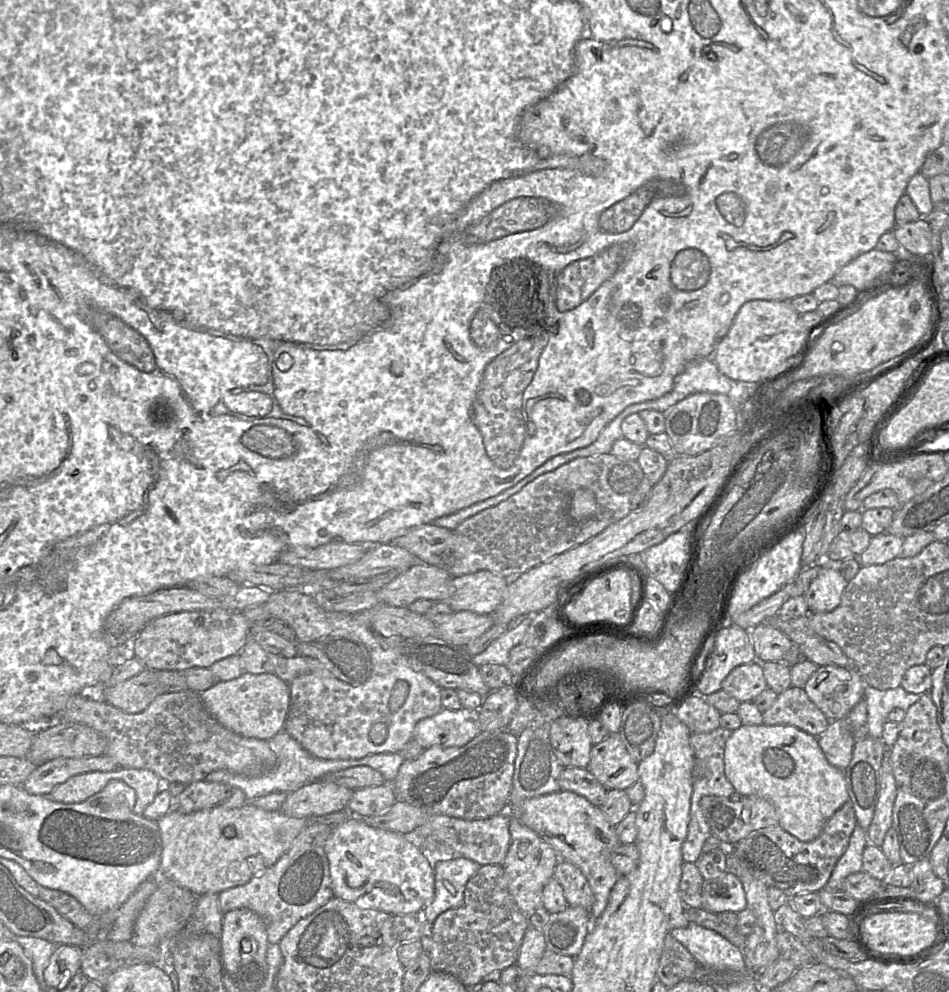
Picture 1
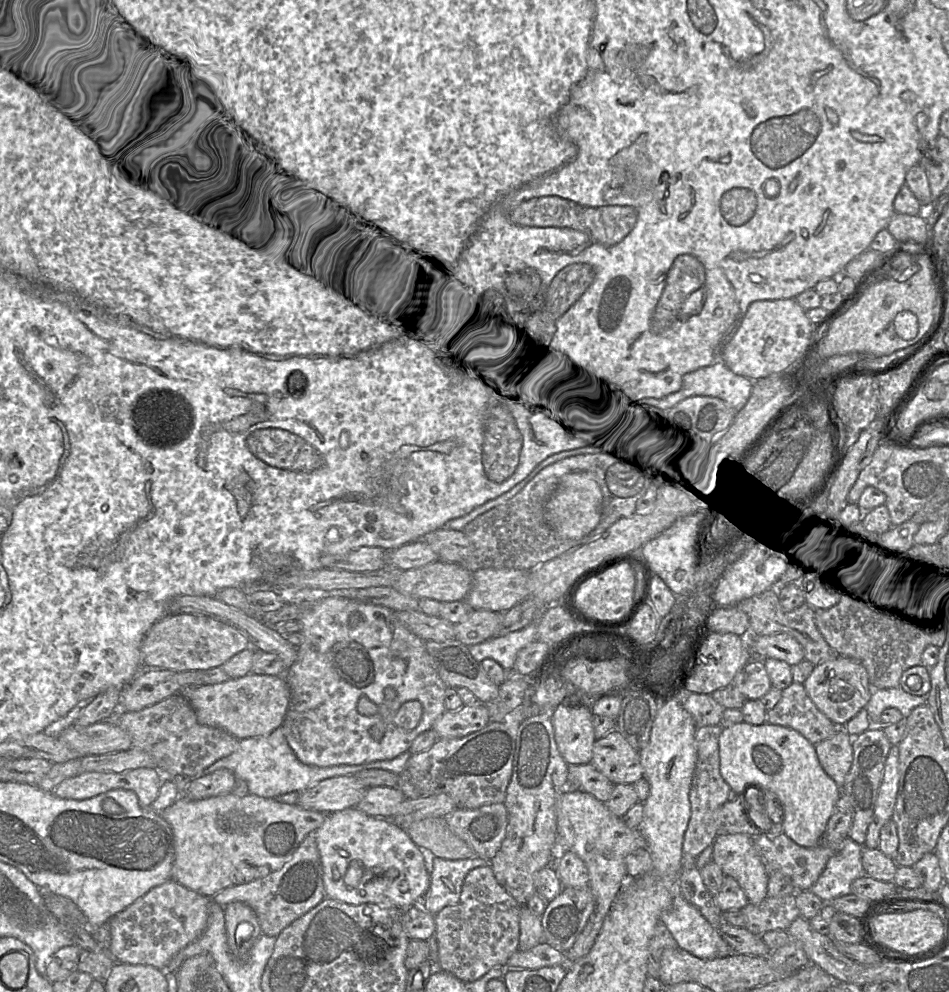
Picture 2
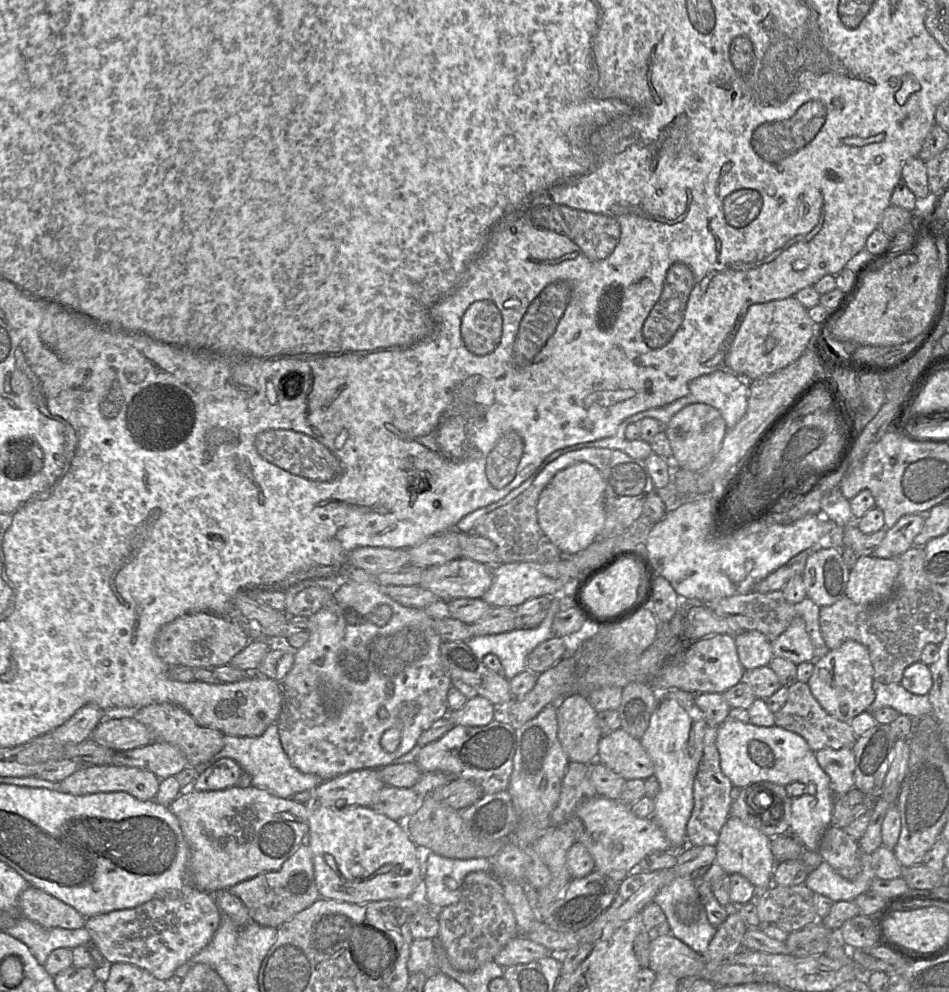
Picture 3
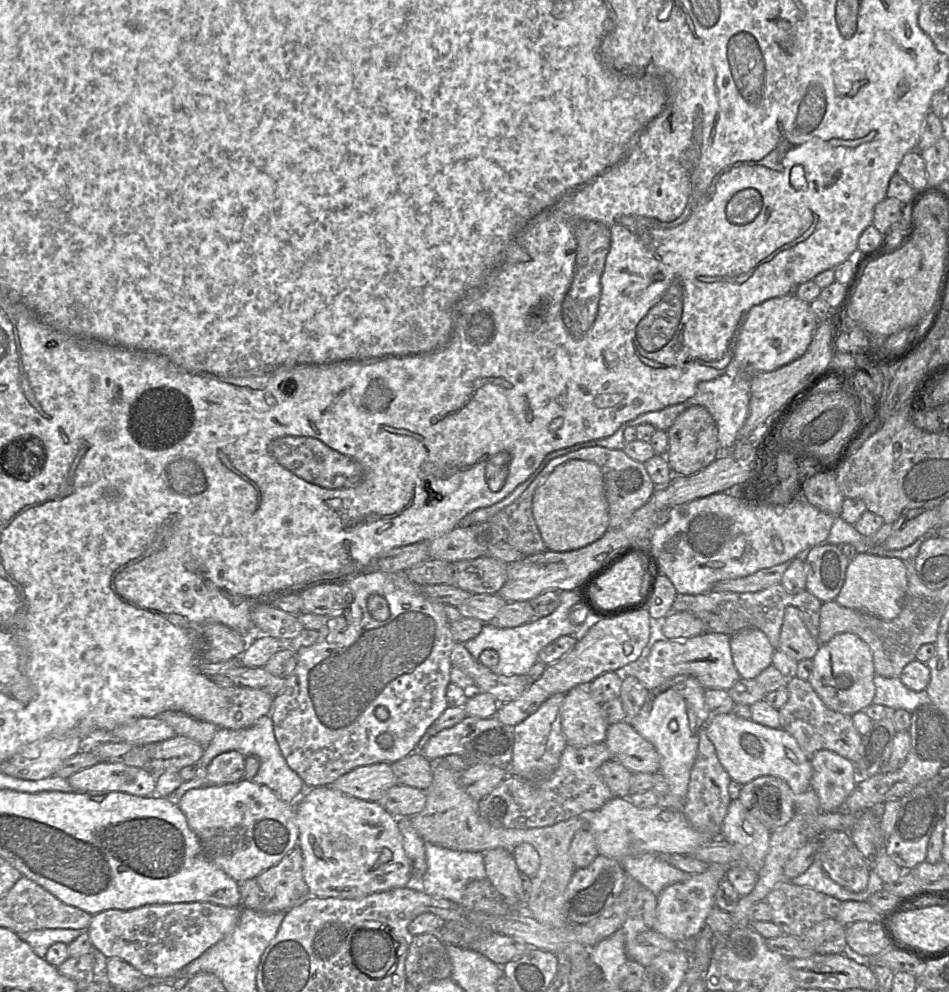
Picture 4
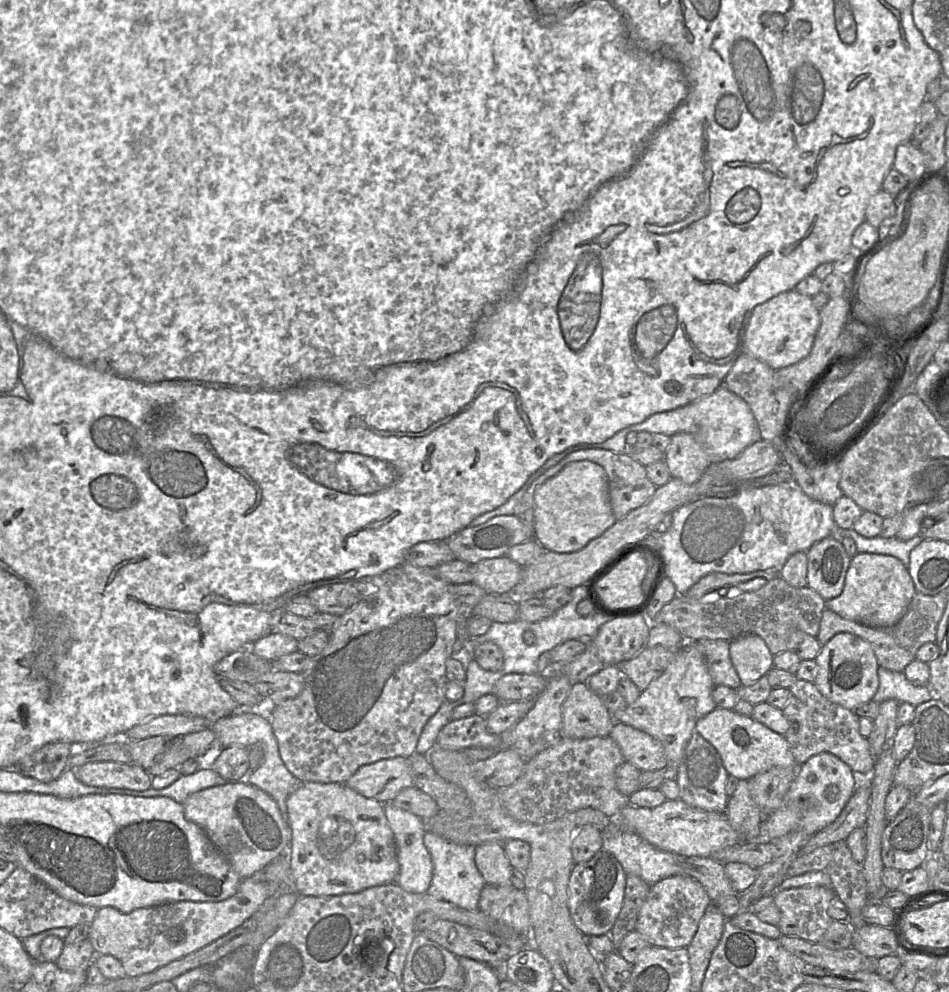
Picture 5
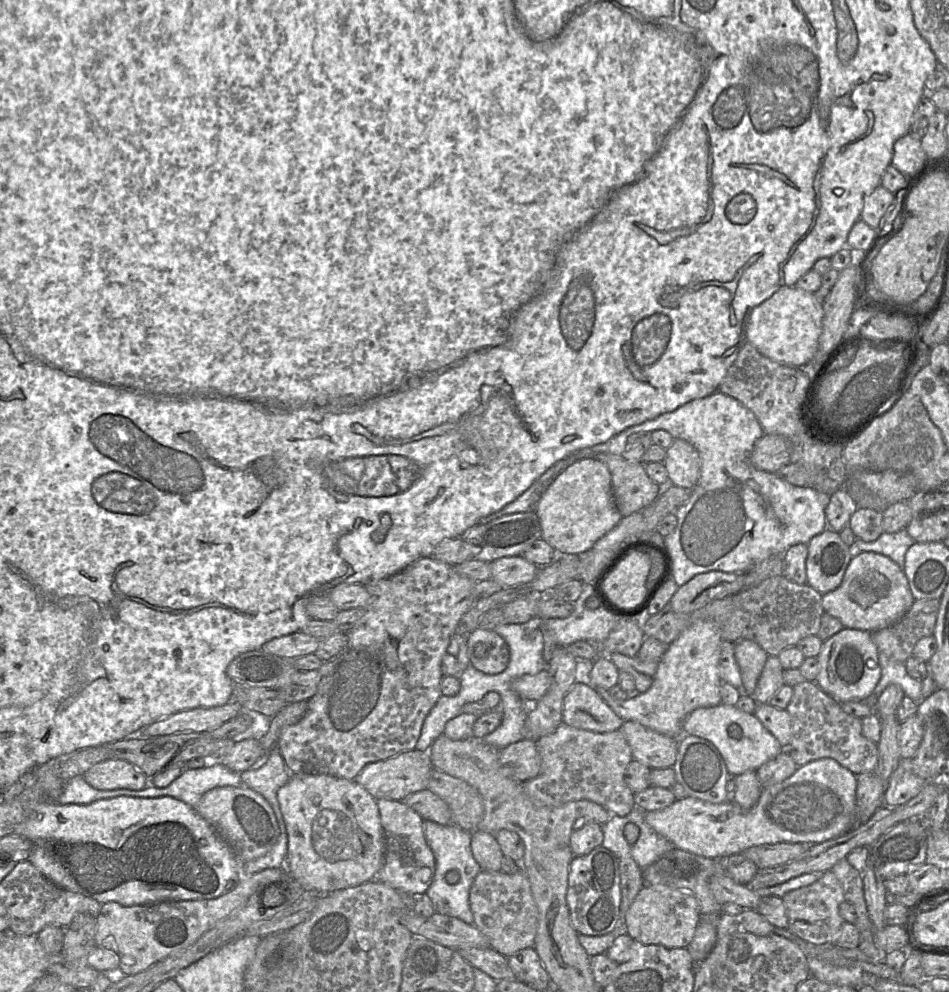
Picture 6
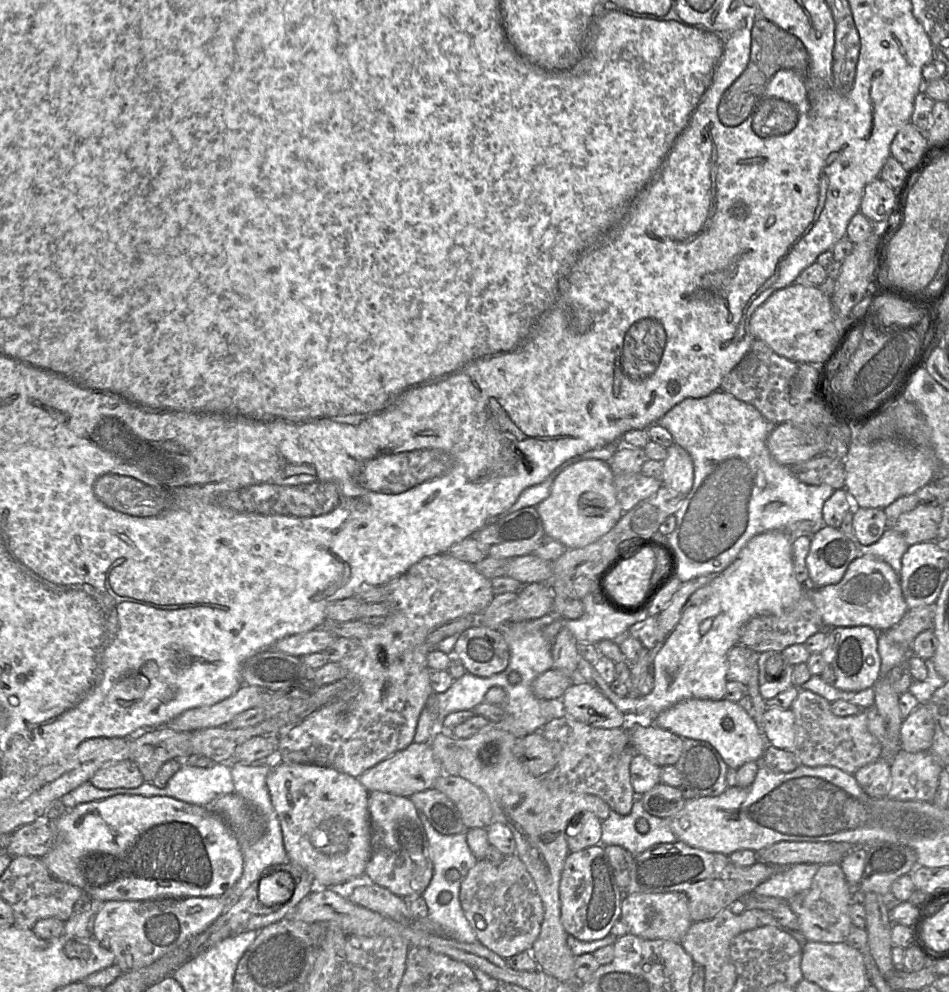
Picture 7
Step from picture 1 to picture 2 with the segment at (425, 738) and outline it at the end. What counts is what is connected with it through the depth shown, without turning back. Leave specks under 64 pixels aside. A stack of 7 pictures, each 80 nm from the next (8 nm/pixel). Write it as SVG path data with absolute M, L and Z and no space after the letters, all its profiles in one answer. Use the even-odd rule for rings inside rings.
M486 704L463 705L456 711L445 711L433 724L439 738L461 738L481 730L490 723Z

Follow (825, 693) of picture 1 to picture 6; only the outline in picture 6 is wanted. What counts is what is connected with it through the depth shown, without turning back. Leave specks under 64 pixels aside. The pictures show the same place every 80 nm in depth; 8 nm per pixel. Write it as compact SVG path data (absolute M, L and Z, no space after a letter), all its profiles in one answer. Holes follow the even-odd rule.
M842 629L823 642L817 656L820 672L815 683L839 703L862 702L872 694L881 676L878 653L870 632Z

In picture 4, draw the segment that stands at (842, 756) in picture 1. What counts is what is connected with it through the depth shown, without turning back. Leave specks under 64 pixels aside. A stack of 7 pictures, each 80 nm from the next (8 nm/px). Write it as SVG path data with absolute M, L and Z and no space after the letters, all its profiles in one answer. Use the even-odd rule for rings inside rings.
M819 750L811 756L811 786L818 795L821 812L836 812L858 783L856 766L830 750Z

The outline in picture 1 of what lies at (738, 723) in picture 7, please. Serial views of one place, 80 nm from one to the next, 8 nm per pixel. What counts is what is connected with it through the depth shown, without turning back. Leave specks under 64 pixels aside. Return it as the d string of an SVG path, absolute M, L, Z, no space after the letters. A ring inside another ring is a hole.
M742 725L728 738L724 771L742 797L758 796L774 806L778 825L800 841L817 838L826 822L849 800L844 771L832 766L817 737L790 725Z

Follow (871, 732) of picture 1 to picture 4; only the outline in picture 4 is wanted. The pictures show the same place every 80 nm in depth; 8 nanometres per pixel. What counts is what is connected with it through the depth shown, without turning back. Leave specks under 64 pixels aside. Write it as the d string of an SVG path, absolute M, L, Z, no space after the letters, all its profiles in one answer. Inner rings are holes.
M875 674L874 685L876 692L872 703L876 705L912 713L920 706L932 703L926 690L913 691L902 683L900 677L886 678Z

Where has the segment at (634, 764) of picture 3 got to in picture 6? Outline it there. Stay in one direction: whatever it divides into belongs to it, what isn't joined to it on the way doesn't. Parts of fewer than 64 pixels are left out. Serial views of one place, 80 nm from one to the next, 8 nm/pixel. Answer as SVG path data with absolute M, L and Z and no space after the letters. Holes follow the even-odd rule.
M624 721L619 729L636 760L650 769L670 768L676 761L678 739L660 734L640 723Z

